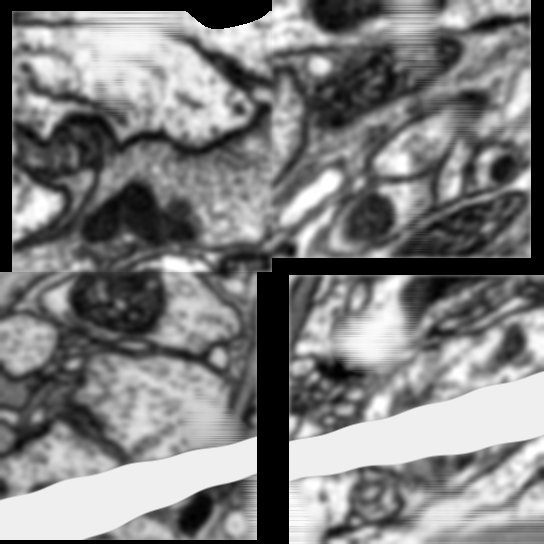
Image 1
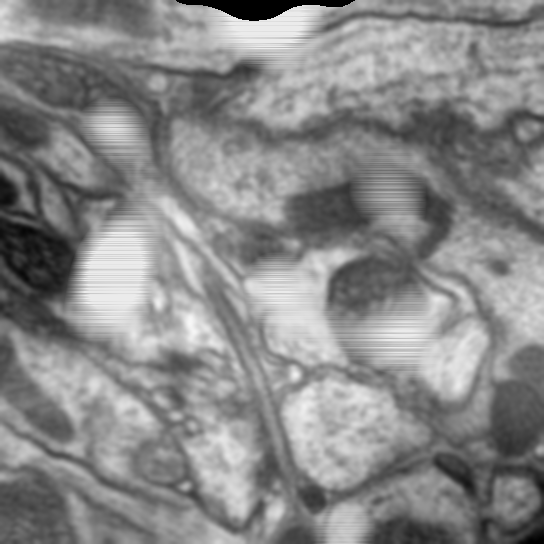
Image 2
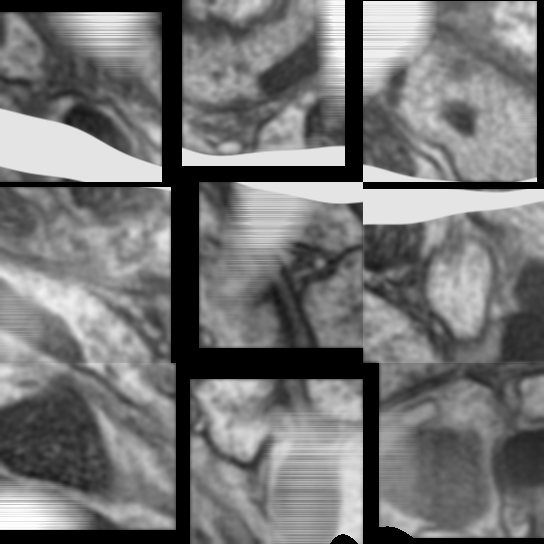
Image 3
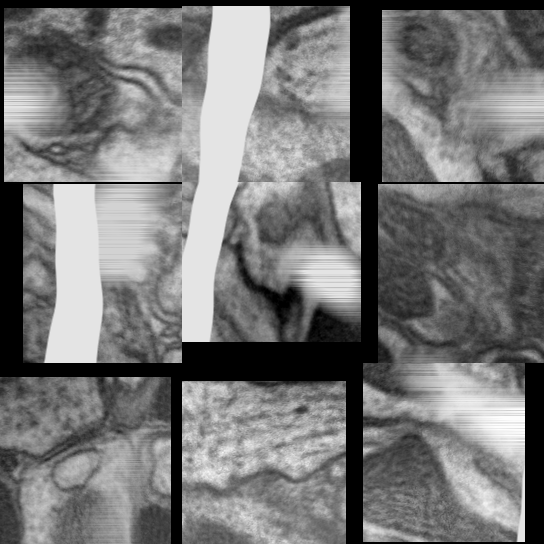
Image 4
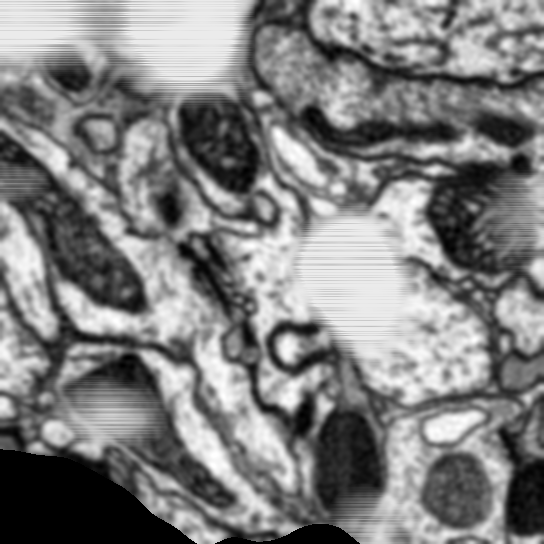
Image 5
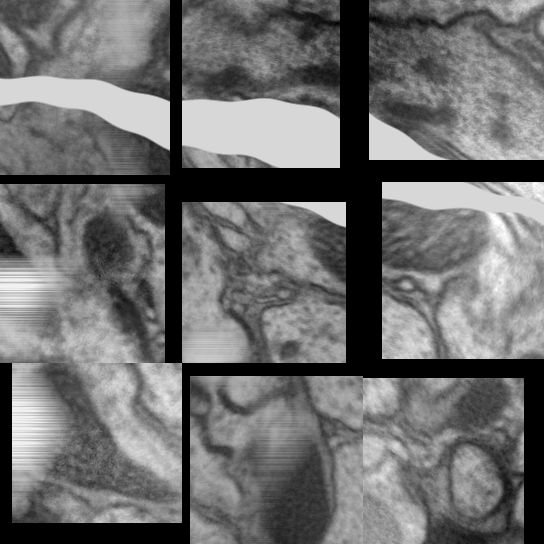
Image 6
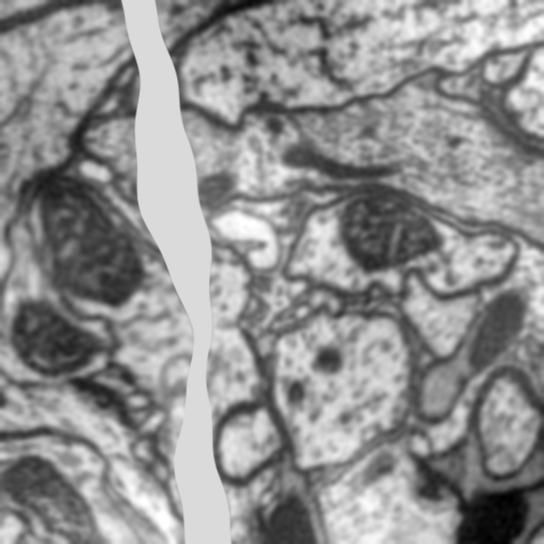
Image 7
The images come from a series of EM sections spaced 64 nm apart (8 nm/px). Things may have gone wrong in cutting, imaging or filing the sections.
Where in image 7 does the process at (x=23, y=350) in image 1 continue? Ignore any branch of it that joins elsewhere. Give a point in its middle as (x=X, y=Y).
(x=447, y=321)

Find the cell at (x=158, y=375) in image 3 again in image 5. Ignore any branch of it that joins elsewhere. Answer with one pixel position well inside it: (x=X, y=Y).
(x=238, y=339)

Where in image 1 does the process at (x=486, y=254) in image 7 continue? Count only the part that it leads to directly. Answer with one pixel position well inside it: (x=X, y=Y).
(x=144, y=292)

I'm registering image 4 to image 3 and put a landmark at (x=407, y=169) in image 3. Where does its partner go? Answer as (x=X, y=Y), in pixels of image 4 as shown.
(x=100, y=92)

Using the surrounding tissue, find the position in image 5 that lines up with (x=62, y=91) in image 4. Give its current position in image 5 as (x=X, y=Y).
(x=486, y=221)

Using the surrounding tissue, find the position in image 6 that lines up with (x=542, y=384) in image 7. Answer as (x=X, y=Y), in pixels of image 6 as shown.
(x=509, y=467)

